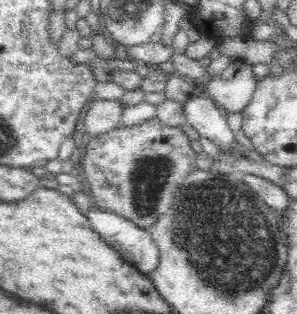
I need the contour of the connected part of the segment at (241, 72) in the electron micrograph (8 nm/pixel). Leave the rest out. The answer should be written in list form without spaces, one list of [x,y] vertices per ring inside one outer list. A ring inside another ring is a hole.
[[[233,60],[206,85],[204,94],[215,101],[226,115],[236,115],[249,103],[255,90],[255,67],[243,60]]]

